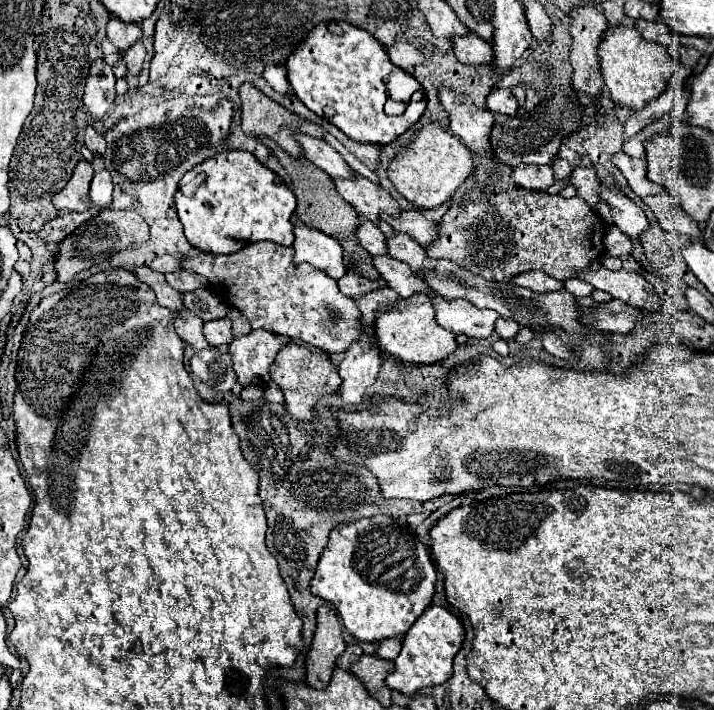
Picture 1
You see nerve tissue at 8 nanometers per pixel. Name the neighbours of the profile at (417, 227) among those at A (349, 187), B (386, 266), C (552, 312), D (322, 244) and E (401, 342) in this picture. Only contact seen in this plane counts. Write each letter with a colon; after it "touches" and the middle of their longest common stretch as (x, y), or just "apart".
A: touches (391, 216)
B: apart
C: touches (411, 238)
D: apart
E: apart

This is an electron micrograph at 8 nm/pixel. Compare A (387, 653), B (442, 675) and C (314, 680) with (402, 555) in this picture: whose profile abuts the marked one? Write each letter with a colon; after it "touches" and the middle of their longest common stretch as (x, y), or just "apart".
A: touches (391, 637)
B: touches (416, 619)
C: touches (338, 617)

